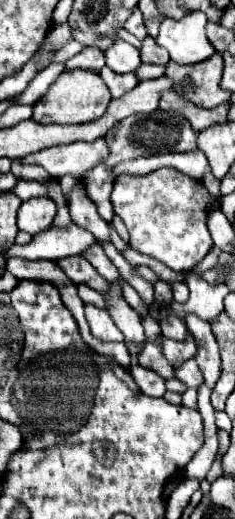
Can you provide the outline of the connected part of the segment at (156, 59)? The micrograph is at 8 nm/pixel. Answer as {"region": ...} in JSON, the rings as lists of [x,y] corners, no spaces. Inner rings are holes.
{"region":[[[151,37],[143,41],[141,47],[141,61],[143,63],[155,63],[155,65],[165,65],[169,61],[169,55],[163,47],[159,47]]]}

